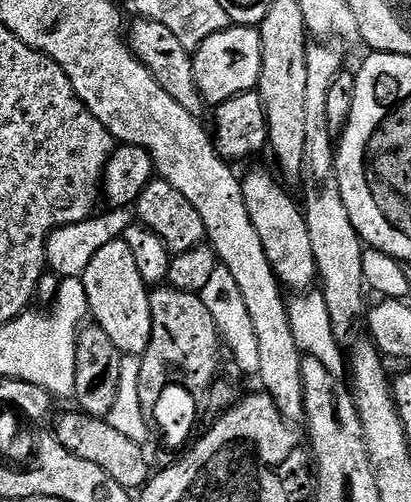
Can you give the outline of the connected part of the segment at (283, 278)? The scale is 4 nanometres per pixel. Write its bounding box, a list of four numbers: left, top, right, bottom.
[241,168,318,290]

